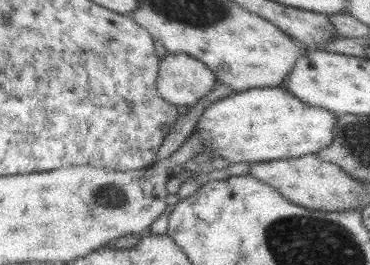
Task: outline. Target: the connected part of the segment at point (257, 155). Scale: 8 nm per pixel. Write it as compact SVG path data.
M262 87L233 92L210 105L203 112L194 133L202 137L205 151L213 151L216 157L228 159L232 164L255 163L315 154L315 151L330 145L329 139L331 139L331 131L334 131L335 122L337 122L337 115L334 112L327 111L323 107L311 107L283 87Z

